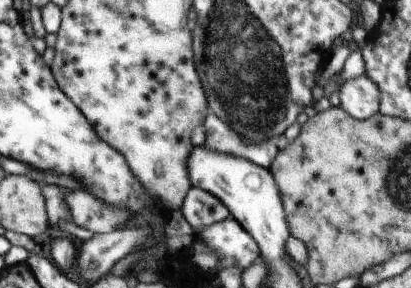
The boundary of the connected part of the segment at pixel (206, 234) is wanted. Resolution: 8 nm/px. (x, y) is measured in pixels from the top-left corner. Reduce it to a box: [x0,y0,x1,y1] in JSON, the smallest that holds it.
[195,217,260,272]

